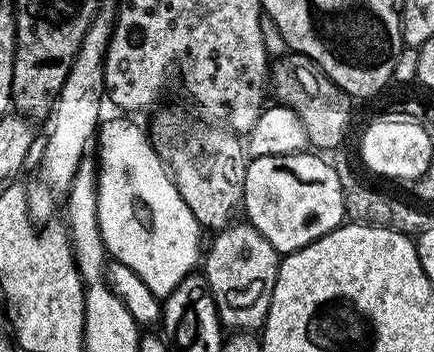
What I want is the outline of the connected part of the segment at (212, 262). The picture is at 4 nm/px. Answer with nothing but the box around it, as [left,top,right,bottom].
[202,221,281,332]

